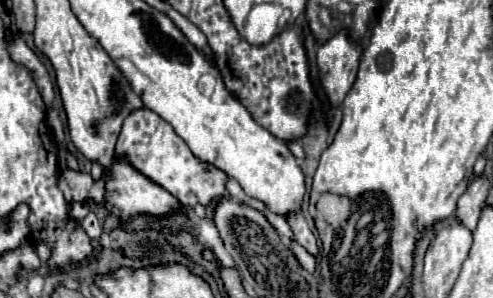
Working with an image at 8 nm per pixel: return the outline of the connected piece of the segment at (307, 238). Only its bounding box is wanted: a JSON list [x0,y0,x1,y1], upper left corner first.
[288,214,318,256]

